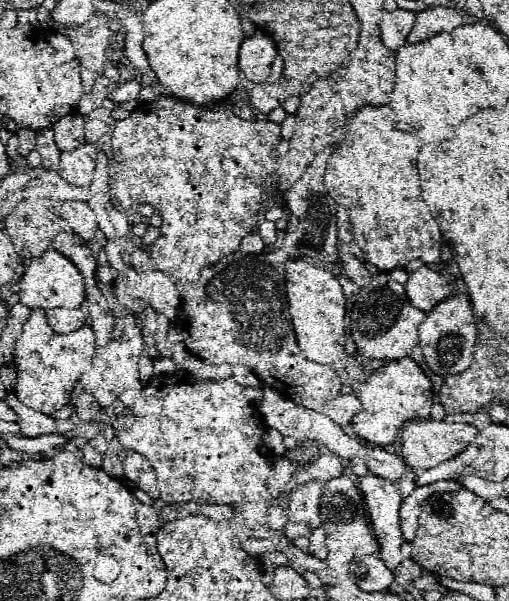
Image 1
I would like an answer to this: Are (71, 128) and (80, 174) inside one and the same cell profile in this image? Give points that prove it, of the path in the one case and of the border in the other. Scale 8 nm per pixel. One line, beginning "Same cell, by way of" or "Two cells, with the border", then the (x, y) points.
Two cells, with the border (61, 152), (75, 150), (76, 148), (78, 148), (78, 146), (87, 143)

